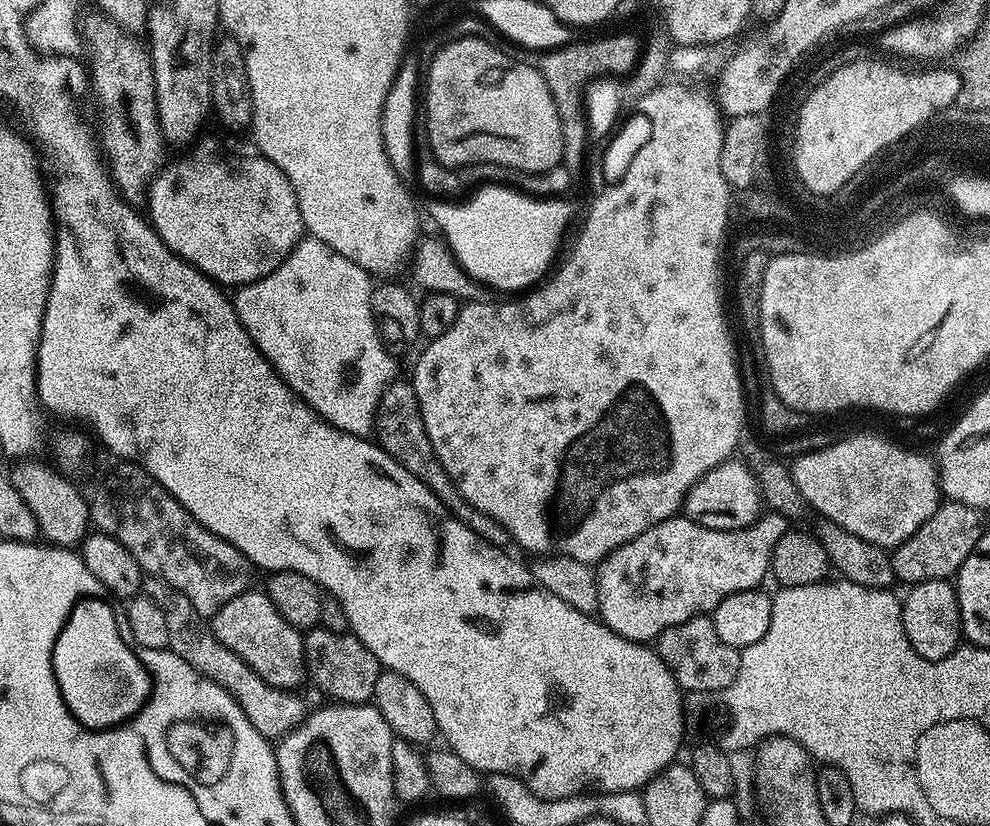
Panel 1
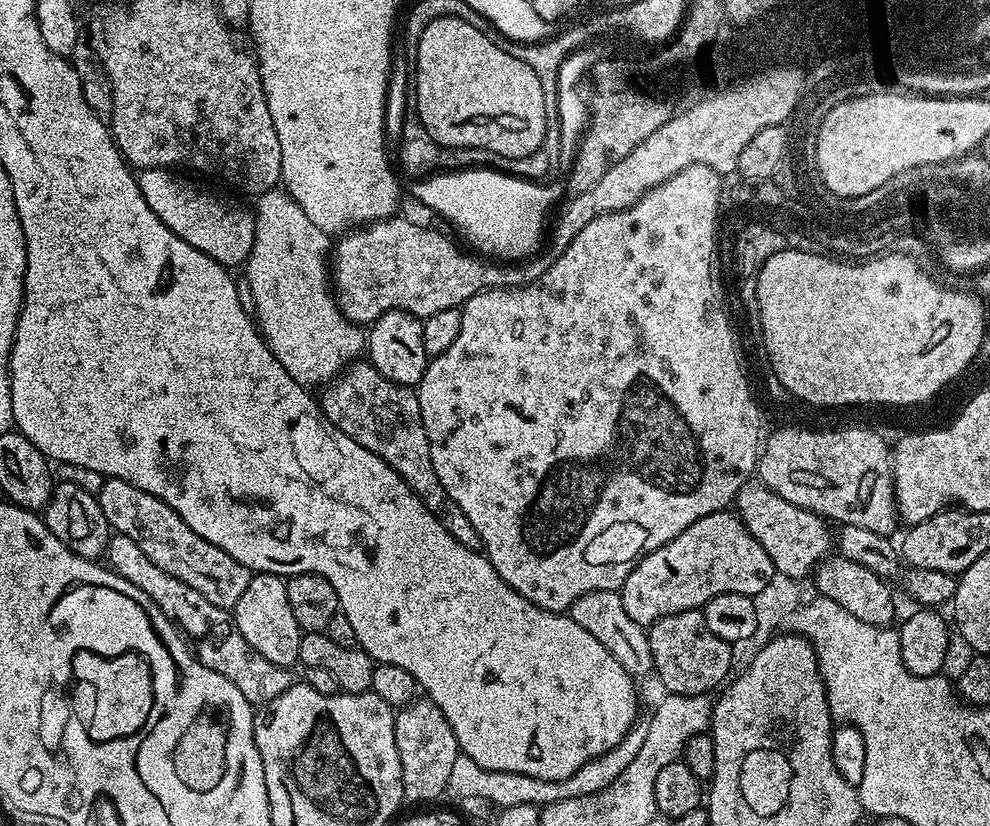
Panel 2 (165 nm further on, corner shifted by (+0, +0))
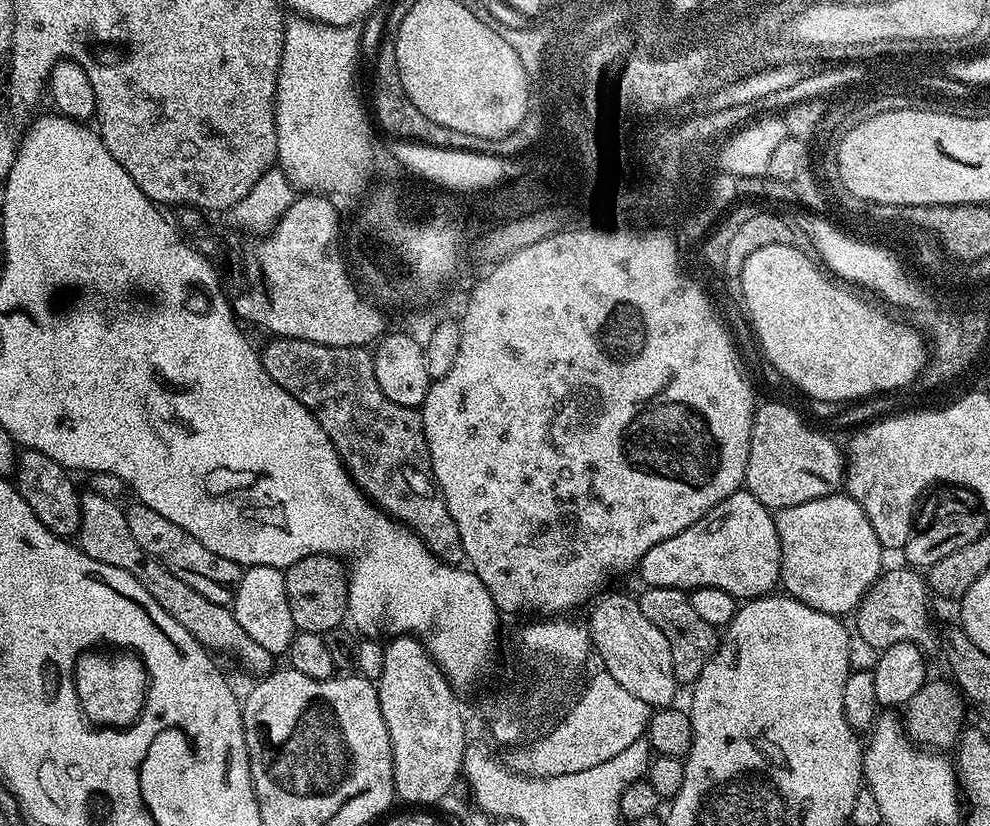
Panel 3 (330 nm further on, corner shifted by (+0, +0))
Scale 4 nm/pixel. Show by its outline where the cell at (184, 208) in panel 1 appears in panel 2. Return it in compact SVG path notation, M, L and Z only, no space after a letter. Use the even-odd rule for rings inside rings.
M145 168L139 173L146 206L150 206L150 210L154 210L160 221L171 232L178 234L182 242L190 242L194 250L202 250L202 254L214 258L214 262L223 264L229 270L235 269L235 264L243 265L254 246L255 215L249 209L247 212L244 208L235 208L219 200L212 192L203 192L198 185L176 174L167 168Z

